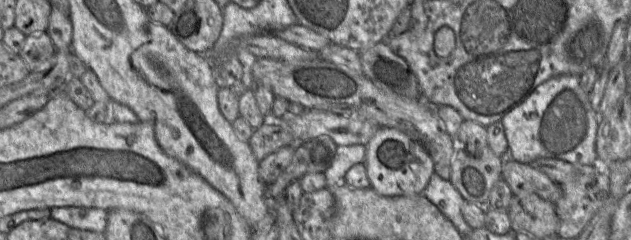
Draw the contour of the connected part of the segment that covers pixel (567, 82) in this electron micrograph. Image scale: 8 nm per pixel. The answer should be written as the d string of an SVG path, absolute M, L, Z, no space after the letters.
M559 75L540 84L518 106L509 111L501 123L509 145L509 157L521 163L530 164L538 158L556 158L574 165L596 165L598 157L595 150L596 135L600 114L593 109L589 93L584 91L577 75Z

